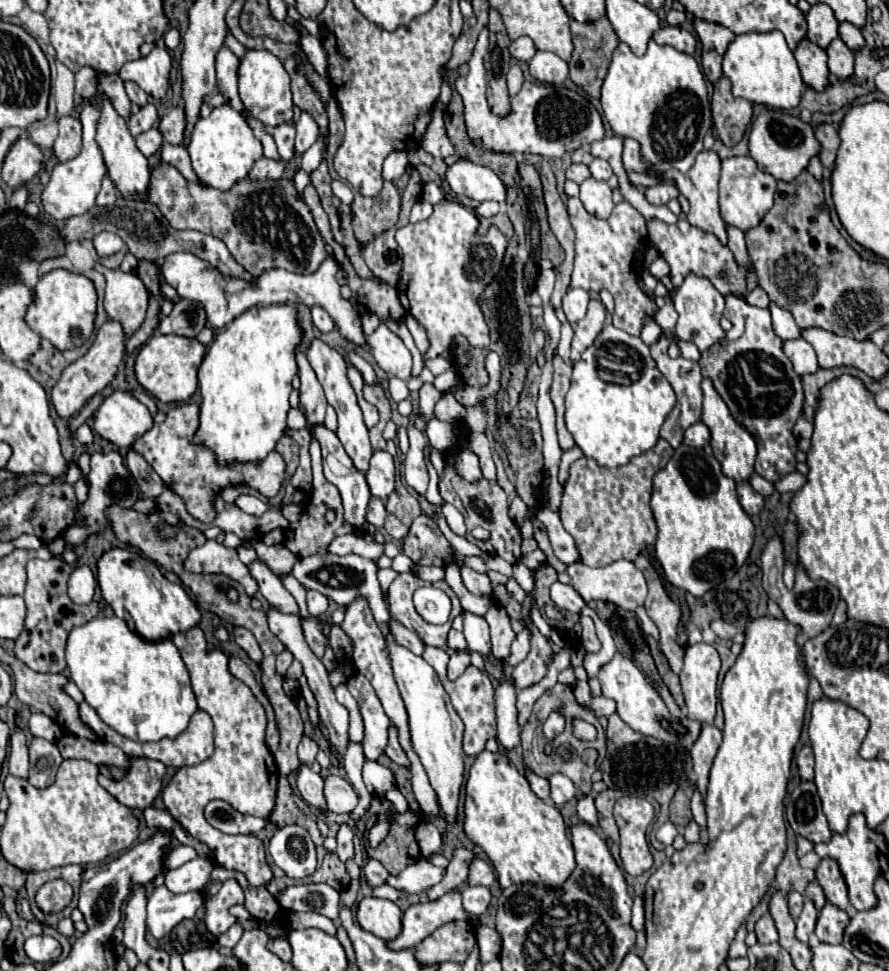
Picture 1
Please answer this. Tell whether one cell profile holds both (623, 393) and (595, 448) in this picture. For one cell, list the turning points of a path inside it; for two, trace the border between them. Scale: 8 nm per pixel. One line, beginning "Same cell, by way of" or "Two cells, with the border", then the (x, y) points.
Same cell, by way of (597, 417)

